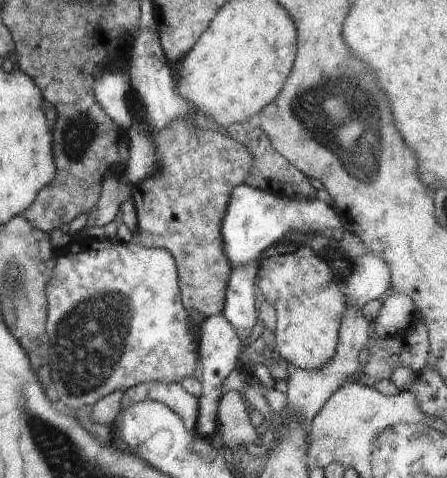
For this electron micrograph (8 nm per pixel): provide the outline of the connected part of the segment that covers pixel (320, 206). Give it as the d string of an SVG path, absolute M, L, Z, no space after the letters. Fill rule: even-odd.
M244 182L231 190L225 215L222 217L222 252L230 270L237 271L256 259L260 253L263 253L276 241L280 241L280 238L287 232L292 231L314 236L314 234L323 234L326 228L328 230L343 229L339 213L332 205L306 197L294 201L290 197L273 195Z

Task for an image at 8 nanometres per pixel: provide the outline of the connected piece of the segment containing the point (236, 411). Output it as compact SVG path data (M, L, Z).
M228 391L220 397L216 426L219 427L223 446L233 452L246 448L259 437L250 423L248 406L248 400L236 391Z

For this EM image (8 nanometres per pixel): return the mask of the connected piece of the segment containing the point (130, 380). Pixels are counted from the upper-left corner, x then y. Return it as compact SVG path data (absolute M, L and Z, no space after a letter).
M117 238L107 241L96 239L74 240L64 250L58 251L56 264L52 276L46 285L45 297L47 298L46 334L50 338L50 374L57 390L57 403L64 409L75 413L78 408L93 406L98 400L112 392L123 392L148 383L178 383L185 377L192 377L196 370L199 354L197 333L184 310L180 283L177 277L177 266L172 255L166 249L151 249L138 244L136 241L125 243Z

